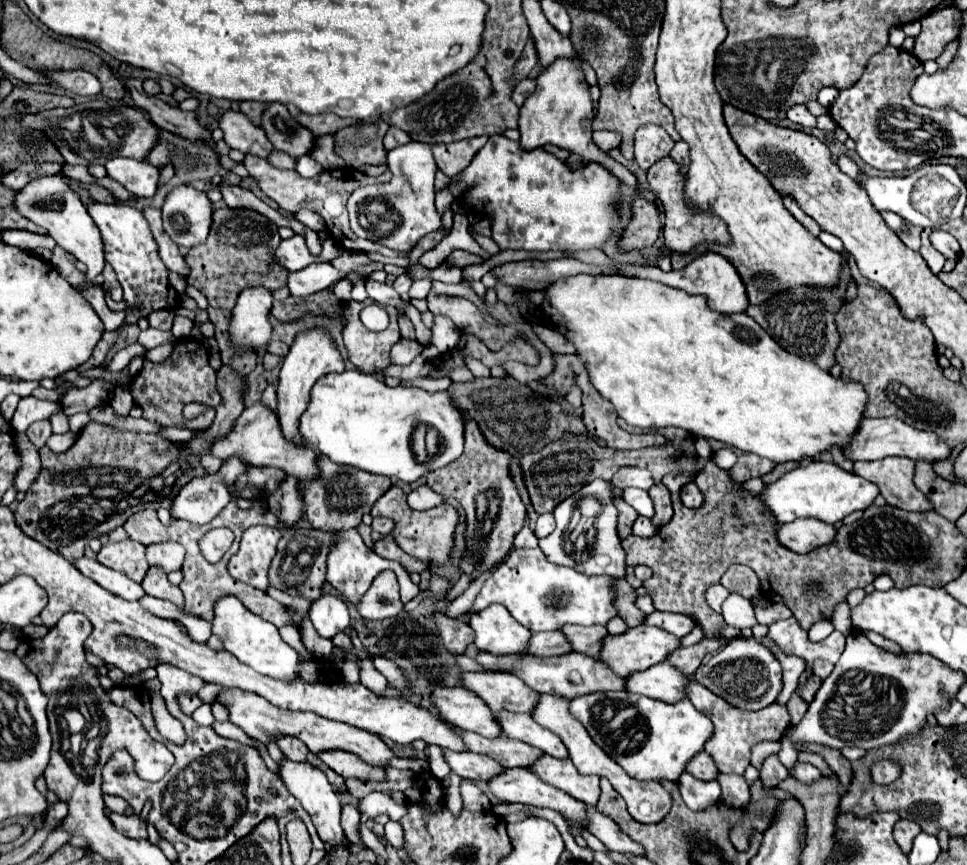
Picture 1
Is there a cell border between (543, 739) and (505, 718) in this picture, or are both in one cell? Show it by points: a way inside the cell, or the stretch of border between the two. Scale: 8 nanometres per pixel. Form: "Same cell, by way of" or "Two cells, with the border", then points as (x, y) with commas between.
Same cell, by way of (522, 730)

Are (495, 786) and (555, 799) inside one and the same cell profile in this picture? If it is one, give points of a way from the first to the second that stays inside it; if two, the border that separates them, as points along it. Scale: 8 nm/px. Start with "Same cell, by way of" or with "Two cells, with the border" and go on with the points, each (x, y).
Same cell, by way of (554, 800)

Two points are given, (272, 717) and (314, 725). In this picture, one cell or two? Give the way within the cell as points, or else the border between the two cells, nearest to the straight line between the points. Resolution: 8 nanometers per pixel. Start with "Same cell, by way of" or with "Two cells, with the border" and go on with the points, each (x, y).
Same cell, by way of (293, 722)

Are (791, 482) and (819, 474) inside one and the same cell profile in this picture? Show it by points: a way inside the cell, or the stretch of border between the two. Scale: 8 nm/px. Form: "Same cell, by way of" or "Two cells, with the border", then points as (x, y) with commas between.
Same cell, by way of (806, 482)

